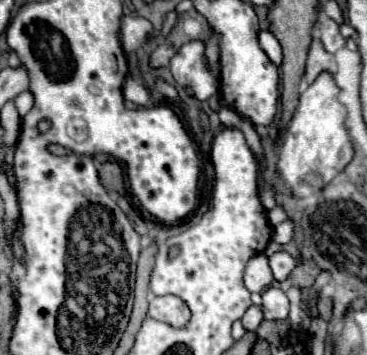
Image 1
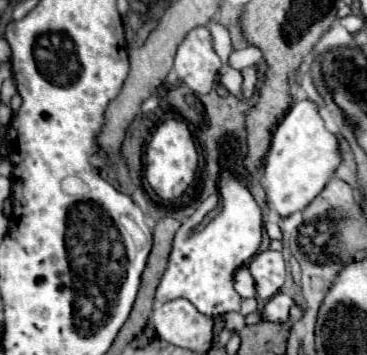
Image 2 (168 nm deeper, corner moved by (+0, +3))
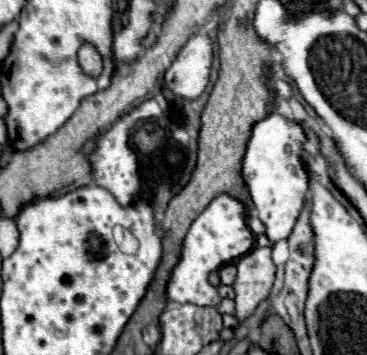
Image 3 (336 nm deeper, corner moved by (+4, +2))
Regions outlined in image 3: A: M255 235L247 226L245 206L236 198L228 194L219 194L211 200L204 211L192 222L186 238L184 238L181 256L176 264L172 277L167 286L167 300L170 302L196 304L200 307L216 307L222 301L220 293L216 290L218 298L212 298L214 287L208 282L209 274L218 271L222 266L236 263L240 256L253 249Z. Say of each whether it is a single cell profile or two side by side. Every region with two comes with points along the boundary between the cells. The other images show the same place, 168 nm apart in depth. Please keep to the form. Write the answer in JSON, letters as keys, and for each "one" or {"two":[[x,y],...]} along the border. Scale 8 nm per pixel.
{"A":"one"}

